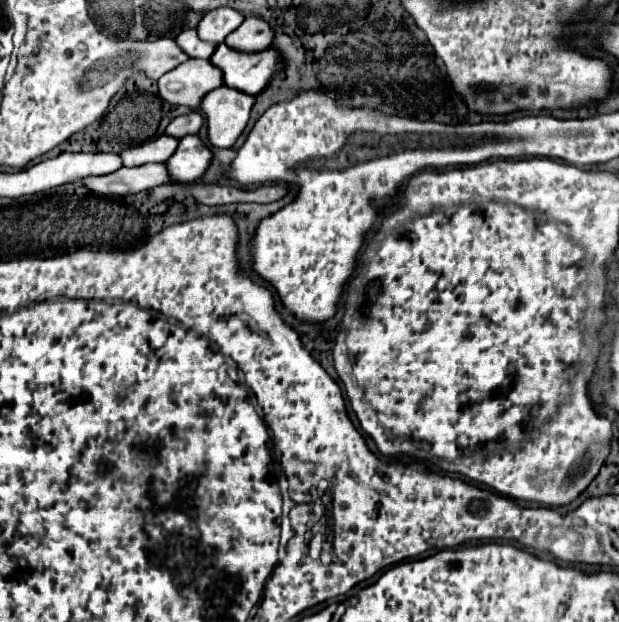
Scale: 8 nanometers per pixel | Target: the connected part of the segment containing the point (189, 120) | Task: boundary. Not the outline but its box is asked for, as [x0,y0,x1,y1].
[166,111,202,139]

